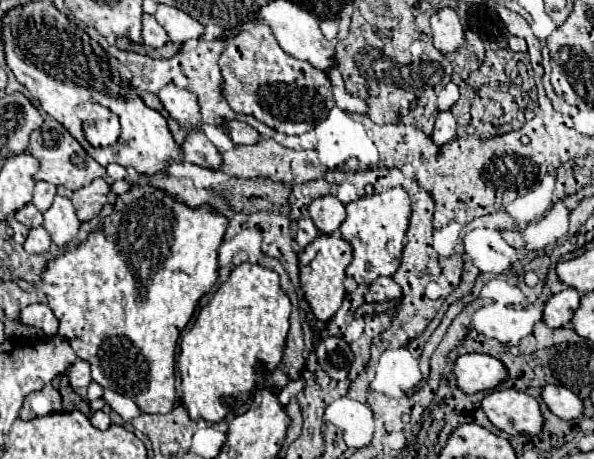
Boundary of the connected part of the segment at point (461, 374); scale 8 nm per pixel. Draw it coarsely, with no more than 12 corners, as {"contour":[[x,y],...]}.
{"contour":[[470,353],[456,361],[464,393],[490,391],[508,379],[506,365]]}

